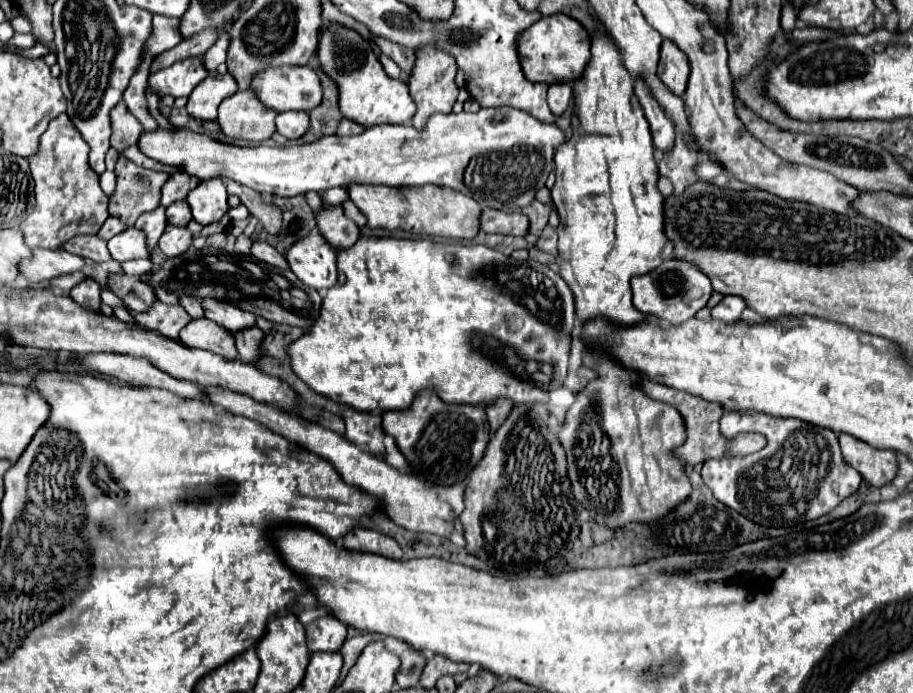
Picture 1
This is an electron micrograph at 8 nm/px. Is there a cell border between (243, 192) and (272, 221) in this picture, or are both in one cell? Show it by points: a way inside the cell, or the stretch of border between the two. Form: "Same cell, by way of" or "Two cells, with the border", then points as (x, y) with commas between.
Same cell, by way of (258, 208)

